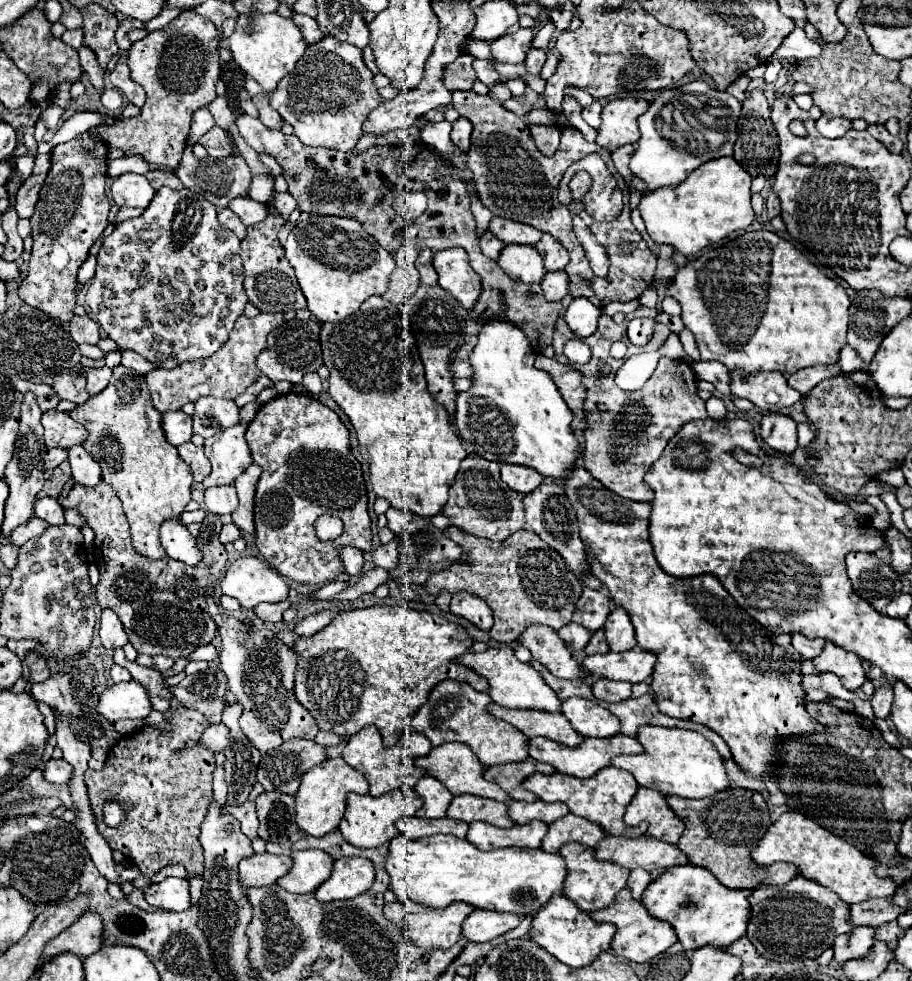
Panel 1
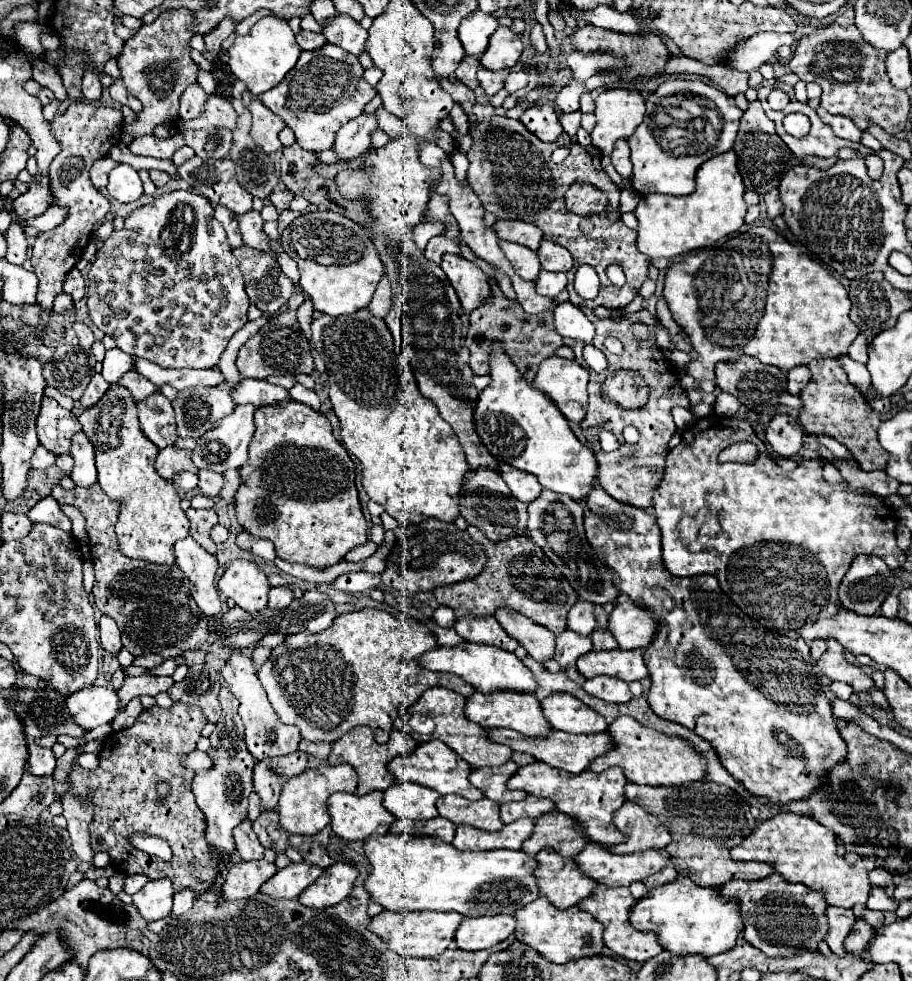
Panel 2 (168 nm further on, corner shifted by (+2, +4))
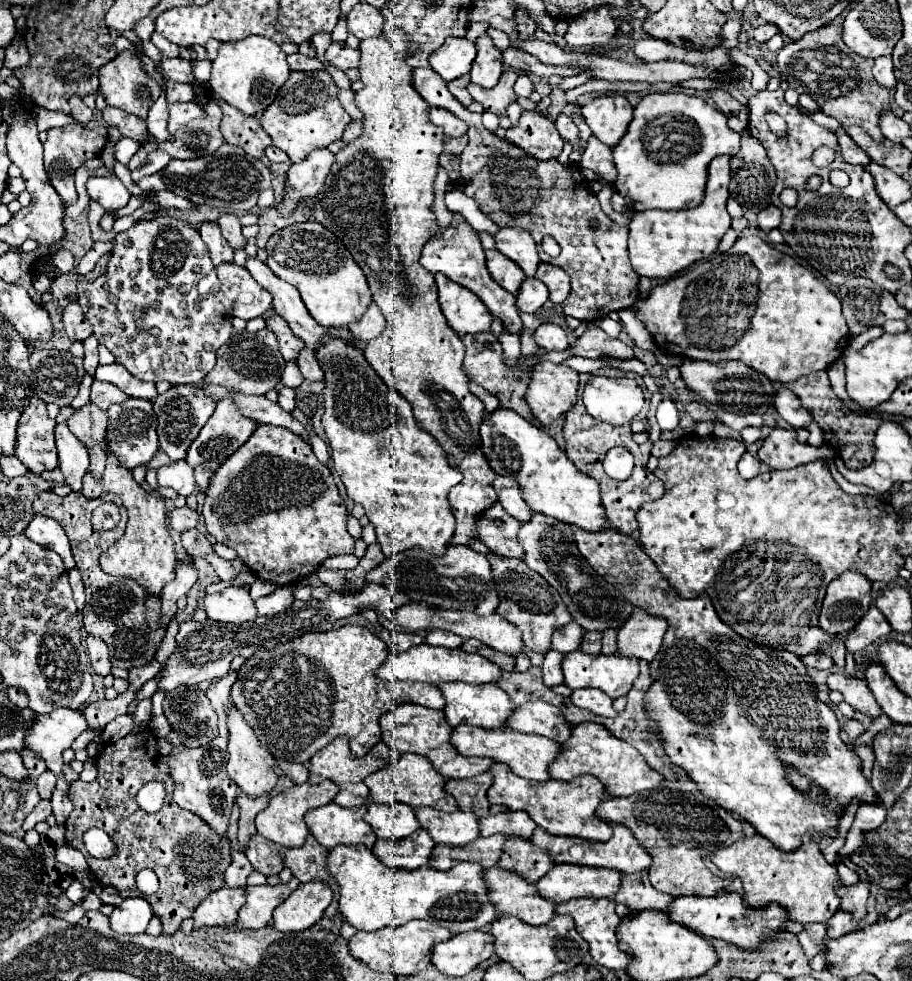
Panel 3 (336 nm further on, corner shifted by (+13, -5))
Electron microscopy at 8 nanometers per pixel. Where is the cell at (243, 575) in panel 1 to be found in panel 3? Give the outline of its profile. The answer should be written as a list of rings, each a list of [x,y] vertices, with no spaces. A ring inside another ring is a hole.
[[[228,587],[222,593],[204,597],[204,611],[208,619],[218,623],[246,623],[256,619],[256,607],[244,587]]]

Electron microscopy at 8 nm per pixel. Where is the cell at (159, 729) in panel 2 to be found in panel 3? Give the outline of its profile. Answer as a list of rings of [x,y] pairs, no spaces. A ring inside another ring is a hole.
[[[146,729],[146,739],[138,735],[126,735],[116,743],[106,745],[96,757],[98,777],[92,783],[74,781],[68,789],[68,797],[74,803],[74,811],[66,819],[66,843],[84,853],[92,877],[100,885],[114,887],[124,899],[144,897],[152,905],[152,913],[162,921],[162,935],[178,931],[180,923],[190,917],[198,903],[210,893],[224,887],[224,871],[230,865],[230,841],[218,835],[198,815],[180,809],[168,793],[174,783],[170,775],[160,773],[156,767],[158,747],[152,731]],[[148,781],[160,781],[166,787],[164,805],[160,811],[148,815],[136,803],[136,793]],[[90,827],[104,829],[116,843],[118,853],[108,859],[94,859],[84,851],[82,835]],[[142,869],[152,869],[160,879],[160,889],[154,895],[144,895],[136,887],[136,875]]]

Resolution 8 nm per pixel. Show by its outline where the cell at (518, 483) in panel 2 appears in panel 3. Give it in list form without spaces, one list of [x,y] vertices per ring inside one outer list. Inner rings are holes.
[[[498,475],[494,479],[494,491],[498,495],[498,501],[502,503],[504,511],[510,513],[512,517],[516,517],[518,521],[530,521],[532,517],[532,511],[530,507],[526,505],[526,501],[522,501],[522,495],[520,495],[520,489],[518,489],[518,483],[512,479],[512,477],[502,477]]]

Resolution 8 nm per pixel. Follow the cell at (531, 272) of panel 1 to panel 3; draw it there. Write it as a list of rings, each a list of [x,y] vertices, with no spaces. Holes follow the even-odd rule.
[[[496,249],[486,251],[486,267],[492,275],[492,279],[506,291],[510,291],[512,295],[518,293],[520,283],[524,281],[524,273],[518,269],[518,265],[514,265],[506,255],[498,253]]]

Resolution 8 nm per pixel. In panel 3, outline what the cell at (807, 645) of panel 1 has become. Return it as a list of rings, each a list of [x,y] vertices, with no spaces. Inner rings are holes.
[[[812,653],[812,655],[804,655],[800,659],[806,667],[816,667],[816,669],[832,669],[834,667],[832,657],[826,653]]]

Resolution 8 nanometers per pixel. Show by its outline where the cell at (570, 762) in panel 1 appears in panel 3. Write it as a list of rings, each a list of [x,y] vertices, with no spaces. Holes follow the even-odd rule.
[[[458,725],[452,729],[450,743],[464,757],[478,755],[478,757],[488,757],[492,761],[506,763],[512,773],[516,773],[518,777],[524,777],[524,779],[532,779],[532,781],[548,781],[550,779],[548,765],[550,765],[550,761],[554,761],[556,753],[560,753],[560,743],[554,743],[552,739],[542,737],[542,735],[520,733],[510,727],[480,729],[480,727],[472,727],[472,725]]]

